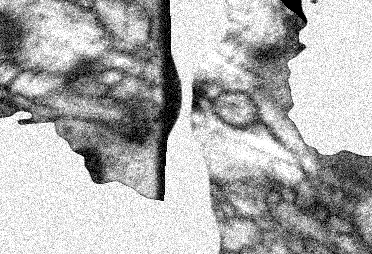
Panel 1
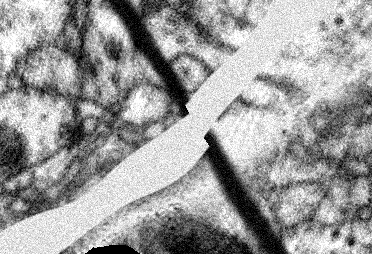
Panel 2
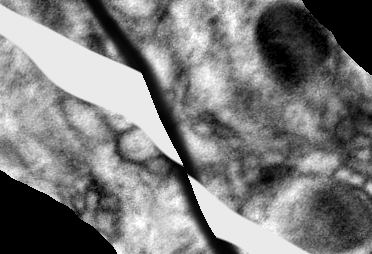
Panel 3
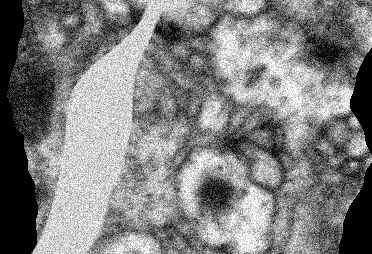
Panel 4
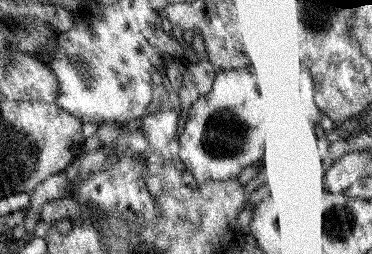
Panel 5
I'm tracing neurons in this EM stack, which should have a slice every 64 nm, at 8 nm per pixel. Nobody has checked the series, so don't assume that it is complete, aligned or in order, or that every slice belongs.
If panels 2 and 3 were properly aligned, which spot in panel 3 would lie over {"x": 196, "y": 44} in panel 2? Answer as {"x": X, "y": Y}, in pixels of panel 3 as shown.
{"x": 107, "y": 160}

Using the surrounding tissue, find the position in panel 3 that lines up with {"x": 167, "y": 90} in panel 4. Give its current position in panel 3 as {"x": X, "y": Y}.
{"x": 234, "y": 126}

